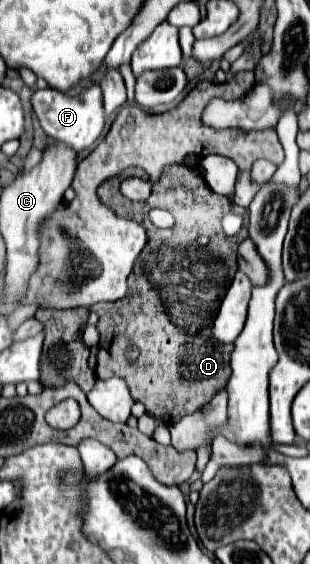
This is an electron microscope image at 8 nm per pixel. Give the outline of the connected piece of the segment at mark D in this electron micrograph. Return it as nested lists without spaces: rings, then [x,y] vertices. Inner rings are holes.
[[[187,165],[165,167],[159,181],[153,183],[151,197],[145,203],[133,203],[121,195],[119,183],[129,175],[149,179],[143,169],[125,169],[121,175],[109,177],[107,183],[99,187],[99,199],[117,215],[141,223],[149,239],[127,279],[127,295],[119,301],[99,303],[89,309],[99,315],[99,359],[105,359],[97,363],[95,375],[99,379],[115,375],[123,377],[131,389],[133,399],[145,405],[147,415],[161,419],[165,425],[173,425],[183,415],[191,415],[201,405],[209,403],[213,395],[229,381],[229,355],[233,345],[225,349],[225,345],[217,343],[211,335],[211,325],[217,317],[217,309],[227,293],[231,277],[237,271],[237,263],[223,261],[235,261],[233,249],[237,249],[239,243],[247,237],[247,231],[241,229],[239,235],[229,239],[223,235],[221,217],[225,213],[241,213],[245,219],[243,227],[247,227],[249,211],[203,187],[203,179],[197,177]],[[153,207],[171,211],[175,225],[171,229],[153,227],[147,217],[149,209]],[[199,235],[209,237],[207,247],[197,245],[195,239]],[[131,343],[137,343],[141,353],[135,363],[125,361],[123,355],[125,347]]]

